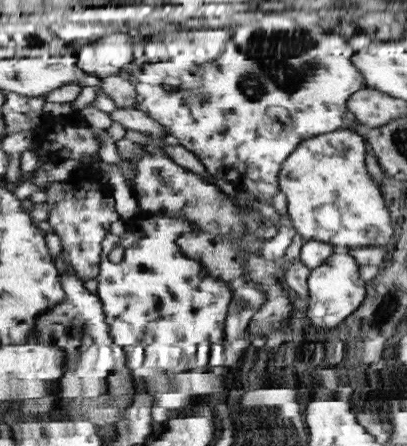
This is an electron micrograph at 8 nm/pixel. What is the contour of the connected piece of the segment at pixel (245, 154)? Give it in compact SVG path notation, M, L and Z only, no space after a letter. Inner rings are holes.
M232 25L228 29L208 29L208 31L198 31L196 35L196 49L186 49L186 57L192 59L192 65L190 65L190 71L184 71L184 73L174 73L172 69L166 67L166 61L160 61L155 63L142 63L138 65L136 61L132 65L126 67L126 71L132 73L130 81L136 85L136 90L138 94L138 104L136 104L136 109L141 109L146 111L152 119L156 119L160 125L164 125L168 129L168 134L175 136L179 140L179 144L185 149L191 151L195 154L195 157L204 165L206 171L210 173L214 178L224 179L224 181L230 182L234 186L246 191L252 198L256 199L260 203L268 203L273 205L274 196L278 195L280 192L280 172L282 171L282 165L289 156L292 156L298 145L302 141L306 141L311 137L316 137L325 133L330 133L339 129L352 129L352 125L356 122L354 119L355 115L349 110L348 99L352 96L352 93L356 93L358 89L364 87L364 77L360 75L360 71L354 67L352 63L352 57L354 57L354 51L352 47L348 45L348 41L340 35L324 35L320 41L314 41L314 47L306 47L300 55L296 57L290 57L286 61L280 61L280 25L278 29L262 29L254 35L246 35L246 25ZM270 109L286 109L290 113L290 119L292 123L286 123L284 127L288 127L286 131L282 133L272 133L270 131L270 121L268 121L268 111Z

